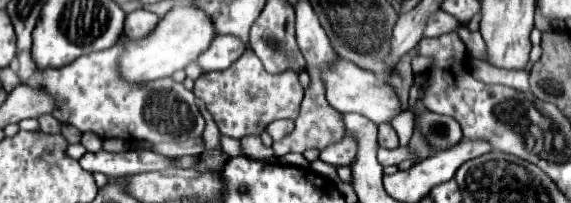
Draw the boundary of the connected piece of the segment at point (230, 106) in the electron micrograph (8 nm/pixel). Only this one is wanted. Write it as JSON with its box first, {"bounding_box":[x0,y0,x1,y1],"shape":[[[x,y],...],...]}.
{"bounding_box":[196,48,304,138],"shape":[[[248,48],[240,60],[220,72],[206,72],[196,80],[196,96],[206,104],[216,126],[224,136],[244,138],[248,134],[260,136],[264,128],[280,118],[296,120],[304,96],[296,72],[268,74],[258,56]]]}

